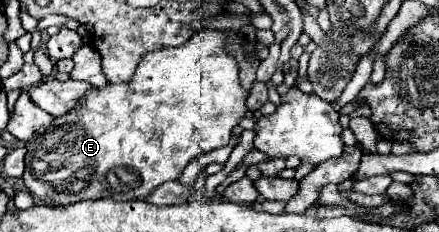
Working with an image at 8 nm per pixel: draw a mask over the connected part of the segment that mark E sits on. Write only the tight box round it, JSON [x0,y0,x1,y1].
[22,29,246,207]

